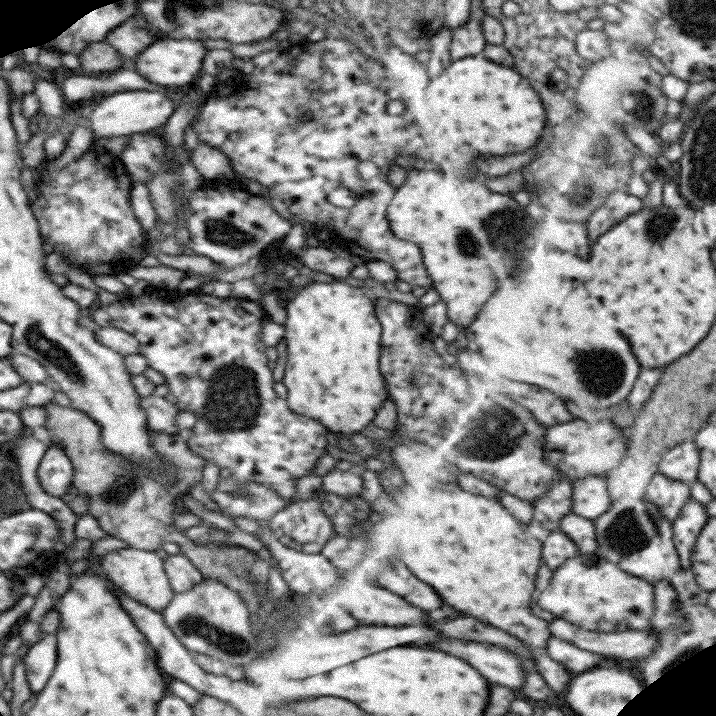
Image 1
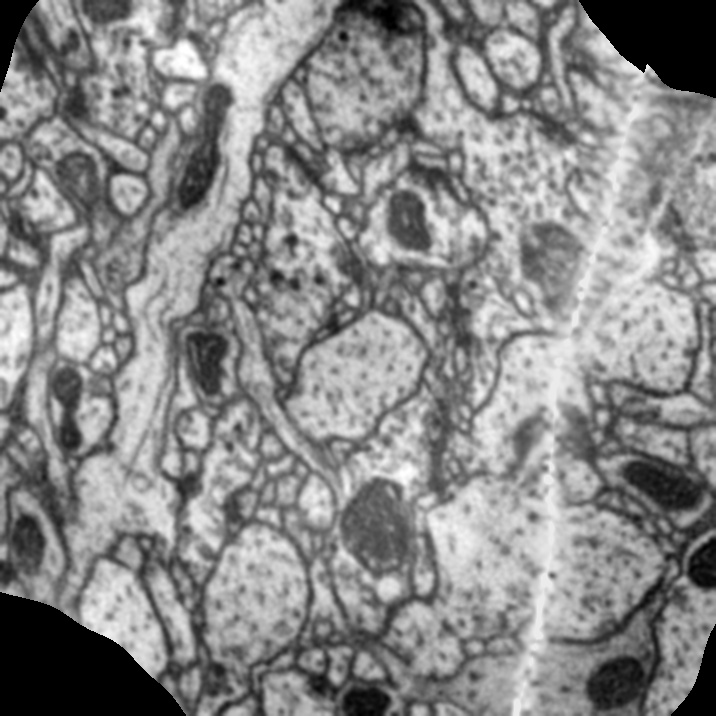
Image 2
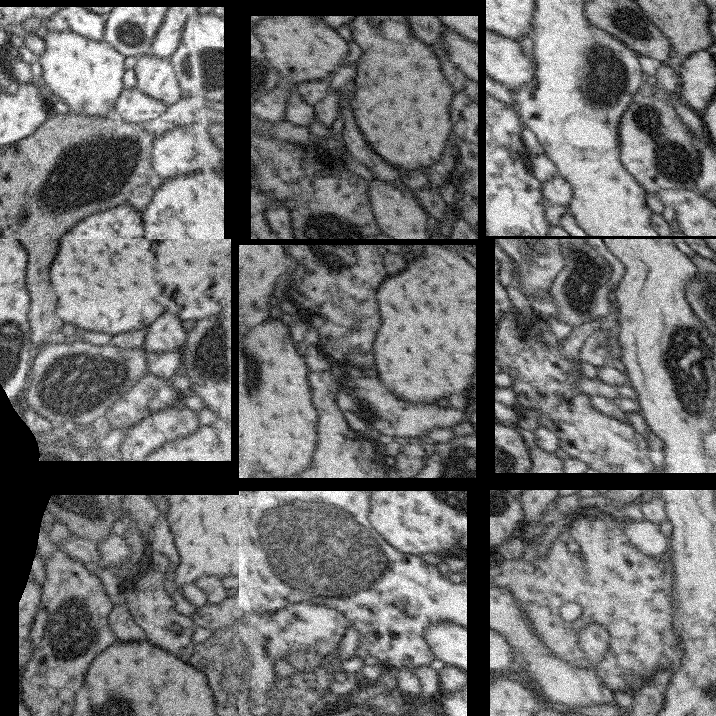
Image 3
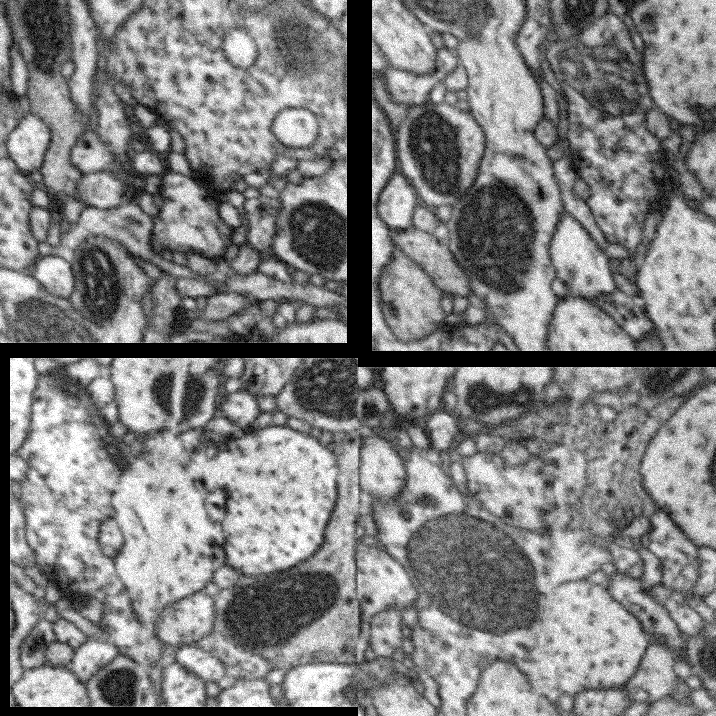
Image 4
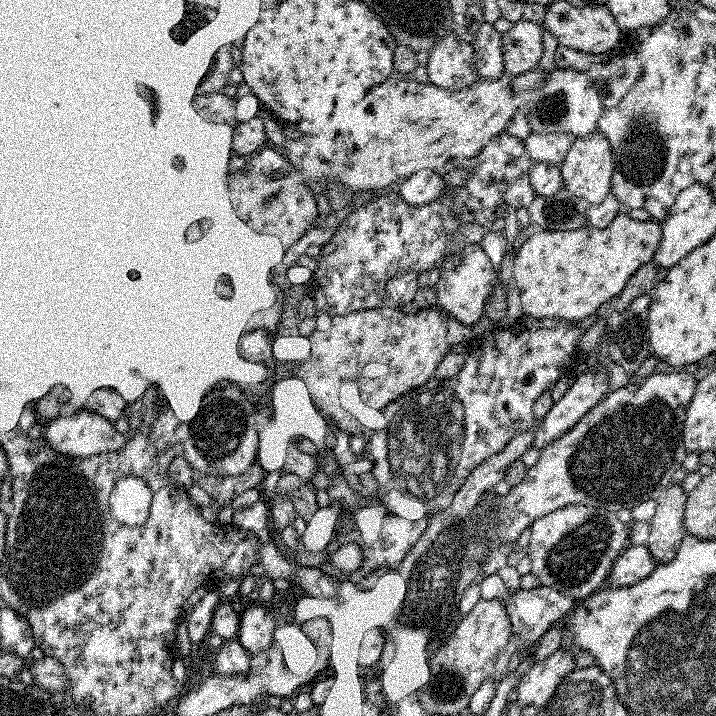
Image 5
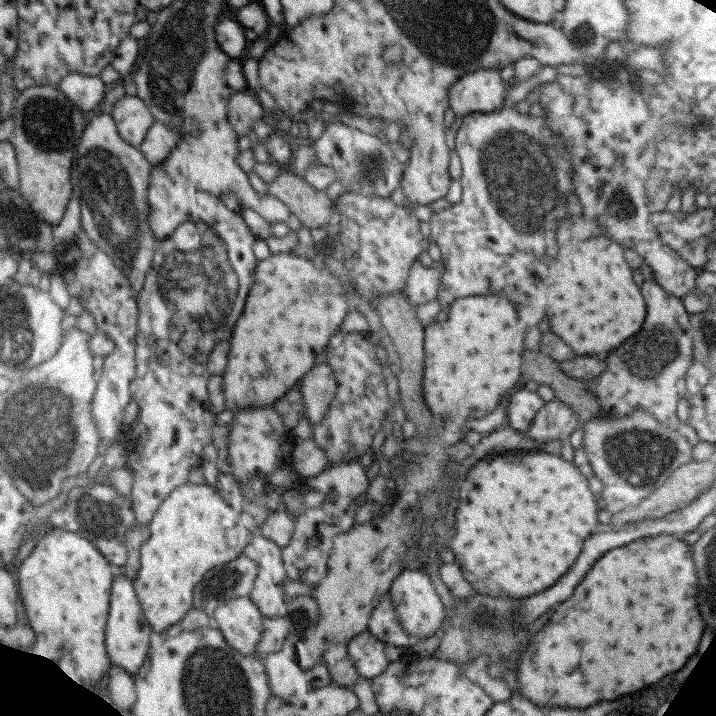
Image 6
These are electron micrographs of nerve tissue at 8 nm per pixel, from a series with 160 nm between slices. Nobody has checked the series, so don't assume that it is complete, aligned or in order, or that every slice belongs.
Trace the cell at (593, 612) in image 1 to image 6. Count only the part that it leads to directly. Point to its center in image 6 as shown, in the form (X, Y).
(238, 620)

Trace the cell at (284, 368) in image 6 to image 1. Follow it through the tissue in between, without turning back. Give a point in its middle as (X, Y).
(332, 376)

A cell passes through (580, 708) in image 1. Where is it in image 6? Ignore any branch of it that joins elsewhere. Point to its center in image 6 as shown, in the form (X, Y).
(126, 634)

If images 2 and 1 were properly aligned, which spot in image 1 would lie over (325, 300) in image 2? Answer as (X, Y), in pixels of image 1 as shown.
(254, 354)

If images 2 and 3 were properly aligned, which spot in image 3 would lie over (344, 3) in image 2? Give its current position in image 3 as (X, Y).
(660, 647)

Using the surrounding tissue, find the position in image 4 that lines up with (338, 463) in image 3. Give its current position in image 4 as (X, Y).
(450, 650)

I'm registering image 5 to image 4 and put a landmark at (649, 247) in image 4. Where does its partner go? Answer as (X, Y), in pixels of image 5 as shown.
(561, 318)

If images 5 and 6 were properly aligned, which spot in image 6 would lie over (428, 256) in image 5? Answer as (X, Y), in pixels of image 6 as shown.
(309, 430)

